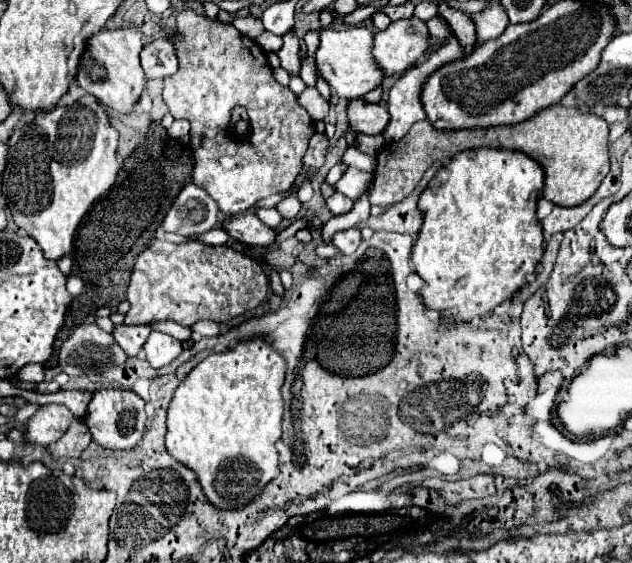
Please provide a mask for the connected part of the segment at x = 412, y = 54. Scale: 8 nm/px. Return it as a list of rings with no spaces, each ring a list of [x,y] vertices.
[[[419,18],[397,20],[383,32],[375,34],[373,58],[385,78],[411,68],[427,50],[427,26]]]

